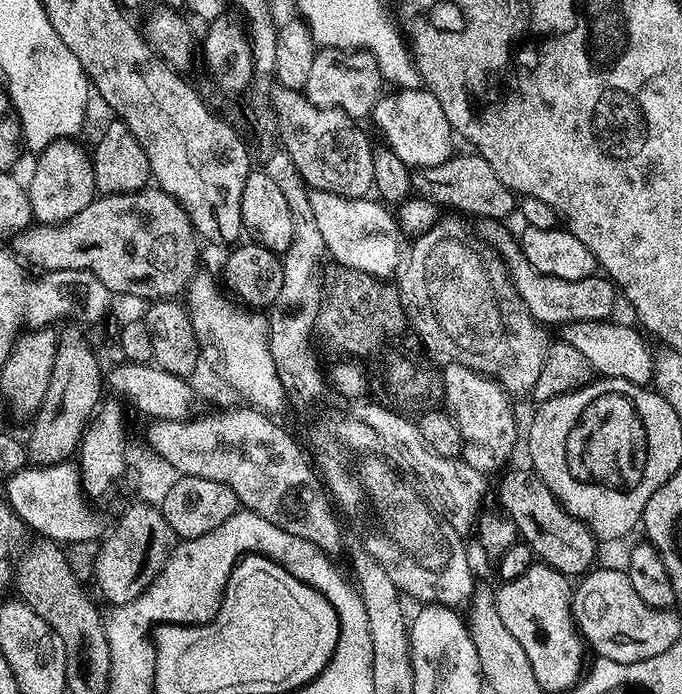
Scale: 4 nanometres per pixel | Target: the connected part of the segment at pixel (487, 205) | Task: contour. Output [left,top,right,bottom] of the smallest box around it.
[411,151,518,220]

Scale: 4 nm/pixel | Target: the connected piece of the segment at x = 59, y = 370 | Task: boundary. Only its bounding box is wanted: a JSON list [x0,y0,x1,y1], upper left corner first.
[26,329,102,465]

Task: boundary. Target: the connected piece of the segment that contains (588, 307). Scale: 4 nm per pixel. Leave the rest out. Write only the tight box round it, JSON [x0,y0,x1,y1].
[494,232,618,326]

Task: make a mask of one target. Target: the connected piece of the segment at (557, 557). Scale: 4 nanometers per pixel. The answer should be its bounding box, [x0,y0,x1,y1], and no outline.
[500,472,598,578]

